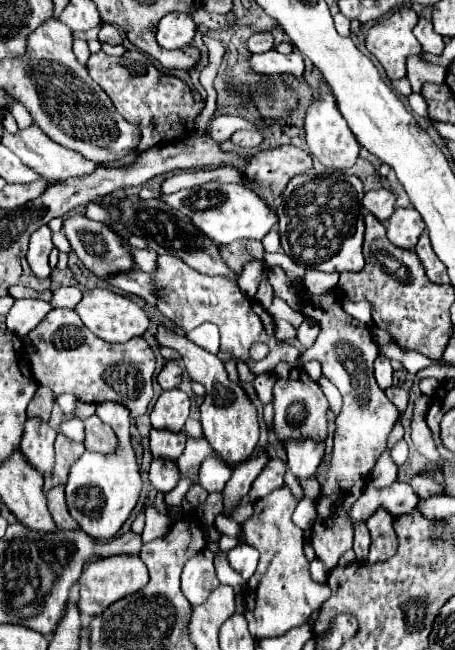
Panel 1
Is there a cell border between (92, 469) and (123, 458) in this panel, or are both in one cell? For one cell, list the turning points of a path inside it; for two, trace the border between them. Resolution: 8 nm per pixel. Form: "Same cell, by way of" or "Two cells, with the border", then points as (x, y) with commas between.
Same cell, by way of (107, 467)

